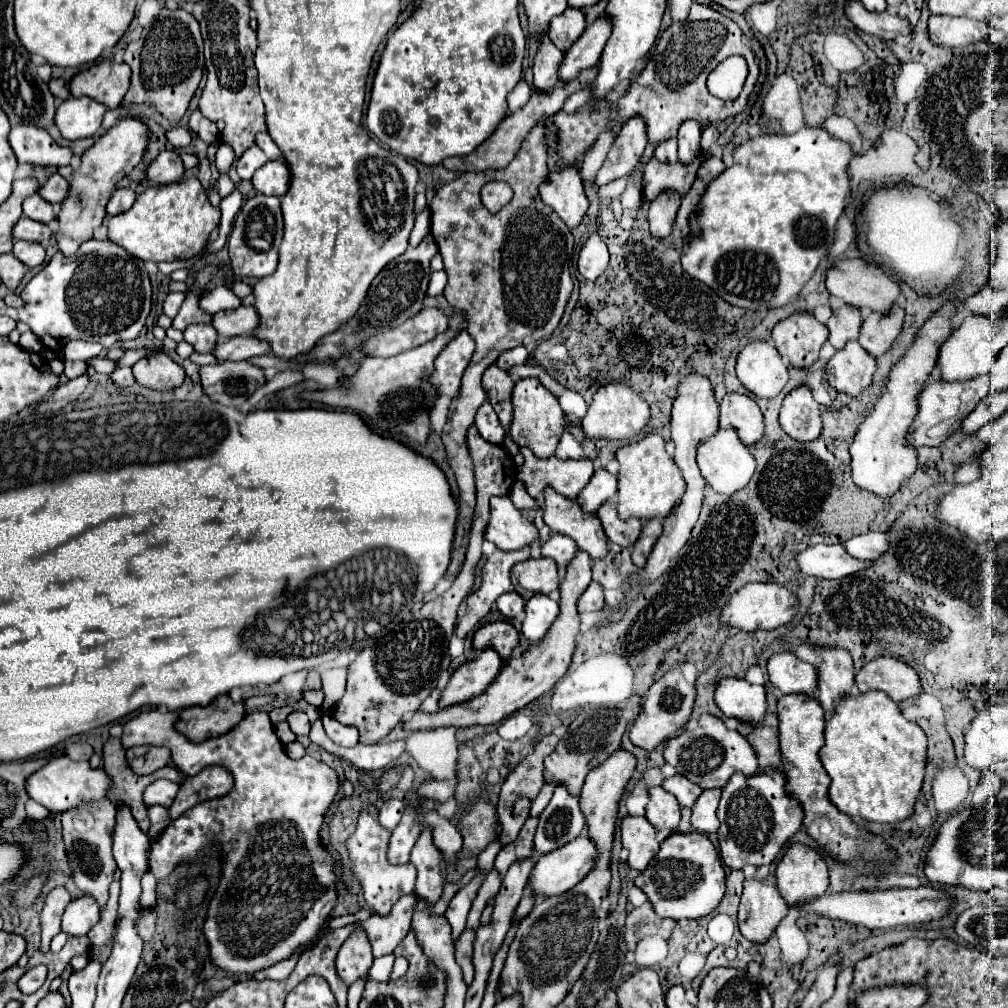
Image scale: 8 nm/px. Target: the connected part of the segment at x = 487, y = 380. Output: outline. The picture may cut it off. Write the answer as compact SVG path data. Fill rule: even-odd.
M489 366L485 370L483 376L483 388L487 392L487 398L491 402L491 406L495 408L505 432L507 432L507 440L505 440L505 448L509 452L517 452L517 444L513 440L509 440L509 424L511 424L511 416L513 416L513 404L511 404L511 392L513 392L515 382L509 378L509 374L497 366Z

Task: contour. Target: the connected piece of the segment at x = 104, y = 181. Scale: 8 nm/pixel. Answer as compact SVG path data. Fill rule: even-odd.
M127 118L115 124L111 130L107 130L81 156L81 164L73 172L69 192L61 202L61 210L57 214L59 230L55 232L55 240L63 256L73 256L85 240L93 238L93 230L99 228L105 218L105 206L117 182L125 178L141 162L147 148L147 136L149 136L149 128L141 120Z

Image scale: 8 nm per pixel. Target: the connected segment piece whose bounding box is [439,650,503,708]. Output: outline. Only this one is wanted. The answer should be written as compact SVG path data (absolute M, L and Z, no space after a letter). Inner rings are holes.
M483 650L479 658L461 664L443 688L439 696L439 708L471 700L473 696L485 692L485 688L493 682L493 676L497 676L501 668L503 662L493 650Z

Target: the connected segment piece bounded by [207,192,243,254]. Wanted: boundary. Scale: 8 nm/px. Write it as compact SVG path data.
M233 192L233 194L229 194L227 198L221 200L221 226L219 226L219 238L217 238L213 244L207 246L207 254L219 252L219 250L225 246L227 236L229 236L229 232L231 232L233 218L235 218L235 214L239 212L241 204L243 204L243 198L241 198L239 192Z

